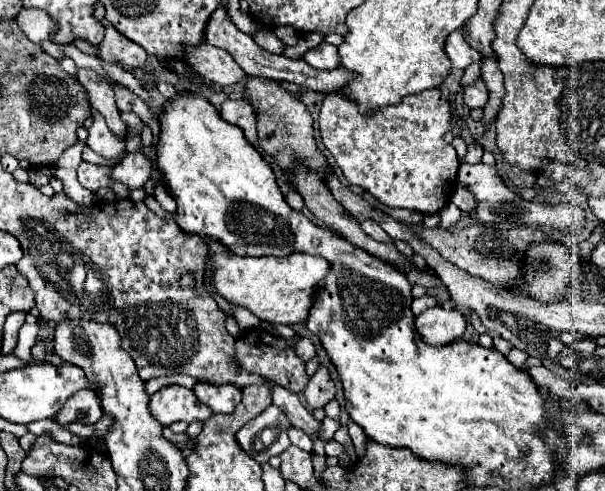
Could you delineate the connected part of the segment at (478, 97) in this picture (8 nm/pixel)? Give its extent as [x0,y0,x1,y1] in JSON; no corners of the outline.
[463,79,489,109]

